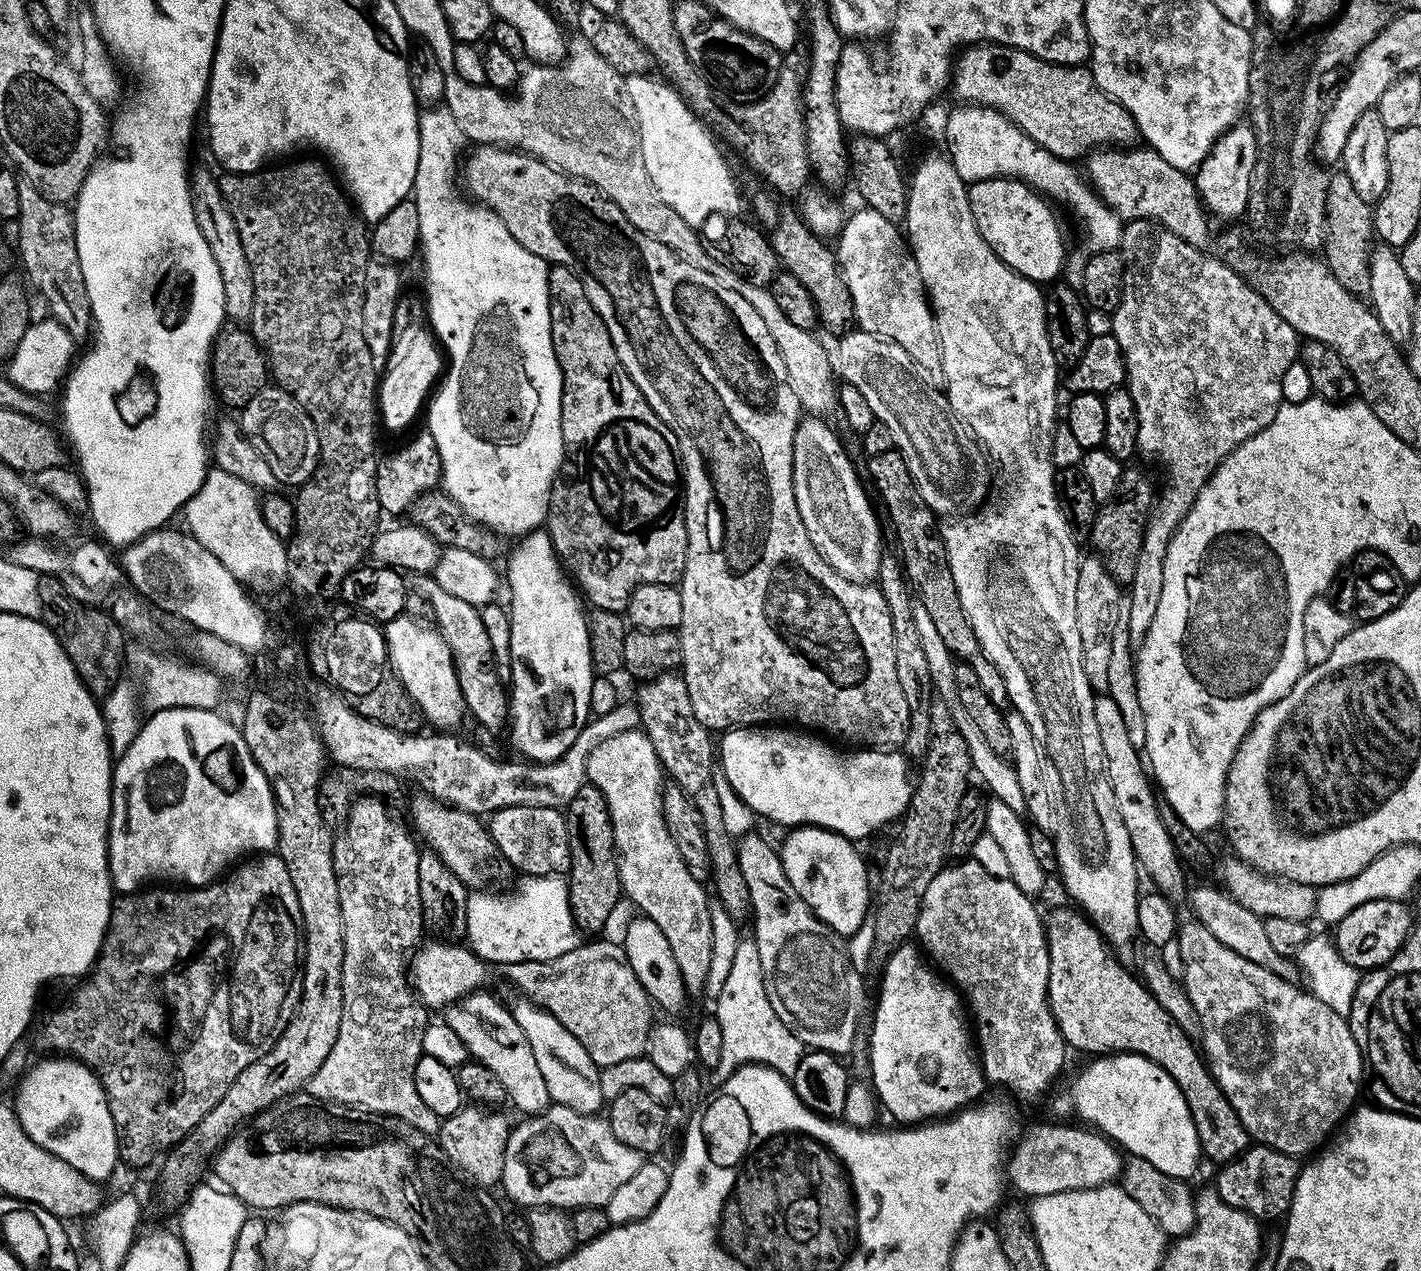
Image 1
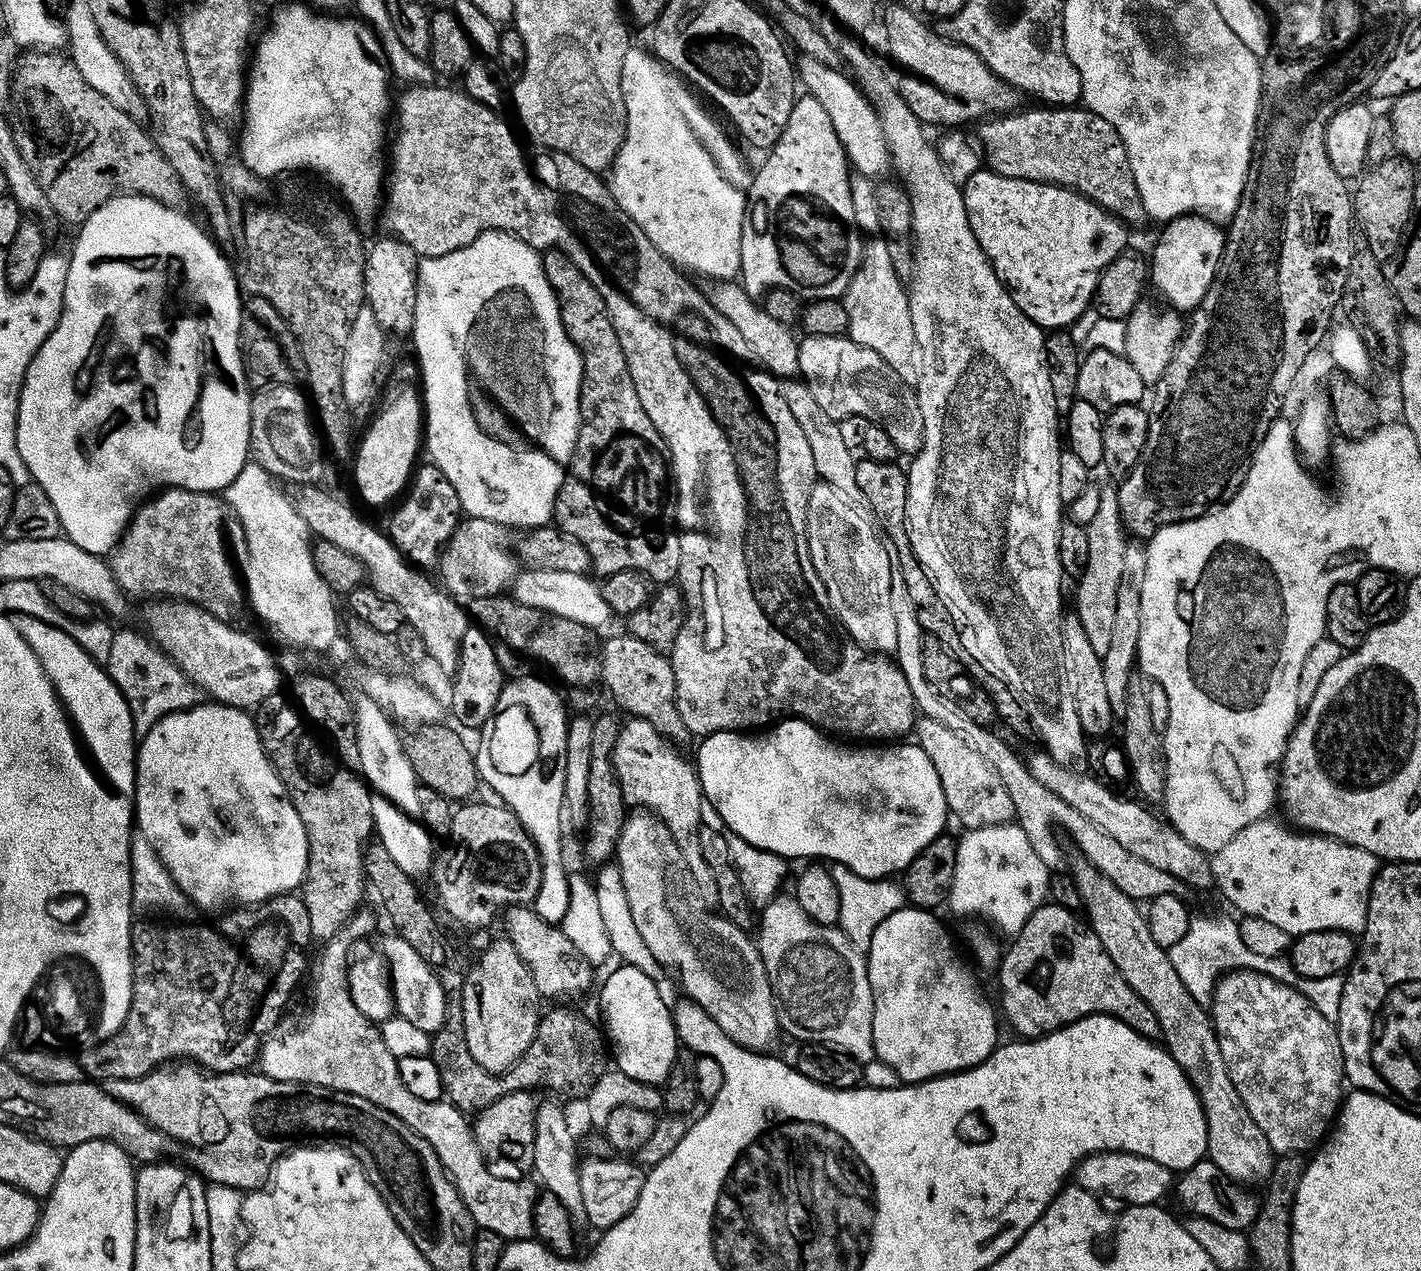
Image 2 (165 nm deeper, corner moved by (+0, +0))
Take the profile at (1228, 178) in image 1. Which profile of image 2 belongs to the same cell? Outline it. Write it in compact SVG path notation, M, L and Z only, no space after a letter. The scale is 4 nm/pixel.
M1189 214L1169 220L1163 225L1156 245L1150 251L1150 282L1160 291L1169 309L1181 314L1191 313L1210 290L1214 274L1224 253L1224 237L1219 223L1200 214Z

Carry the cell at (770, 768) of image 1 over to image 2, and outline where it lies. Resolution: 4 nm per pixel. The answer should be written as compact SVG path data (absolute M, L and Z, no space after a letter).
M785 718L771 725L767 730L760 730L755 734L749 734L747 731L716 732L713 736L703 737L699 741L700 749L696 752L696 760L694 756L694 767L696 775L700 777L700 790L703 799L707 803L708 800L712 803L713 810L720 815L721 822L725 824L723 827L729 833L741 836L746 842L752 843L754 847L785 858L817 856L815 859L820 862L841 863L842 866L848 866L862 878L892 878L903 873L910 866L910 862L914 862L914 858L919 852L926 850L926 846L930 846L930 842L934 842L934 838L941 836L945 831L944 823L950 820L946 796L943 793L942 782L939 781L934 764L930 762L930 758L918 743L904 743L908 742L896 742L891 746L853 746L851 743L833 738L808 720Z

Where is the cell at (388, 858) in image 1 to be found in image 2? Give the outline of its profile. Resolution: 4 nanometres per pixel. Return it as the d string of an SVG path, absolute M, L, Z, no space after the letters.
M357 911L356 915L348 919L344 929L334 938L327 940L321 947L324 949L321 950L320 957L317 960L315 957L310 968L312 1005L309 1006L308 1013L293 1028L269 1035L260 1045L259 1071L278 1082L294 1082L301 1086L315 1086L338 1090L346 1094L358 1094L358 1098L366 1098L366 1102L374 1102L374 1106L382 1106L382 1110L390 1110L390 1114L402 1118L402 1122L406 1122L406 1126L410 1126L410 1130L414 1130L419 1136L426 1138L426 1142L430 1142L430 1146L434 1146L434 1154L438 1154L442 1166L451 1176L454 1186L458 1190L462 1202L466 1202L466 1210L470 1210L477 1228L494 1230L494 1234L498 1234L505 1242L533 1239L537 1185L528 1178L507 1180L490 1174L488 1164L484 1161L484 1155L480 1153L476 1133L469 1117L459 1108L455 1108L447 1099L414 1098L414 1094L410 1094L410 1090L406 1090L406 1082L402 1082L398 1057L390 1054L390 1050L386 1050L386 1042L382 1042L379 1027L368 1020L366 1014L362 1014L361 1010L358 1010L358 1006L354 1004L354 998L351 997L351 990L348 988L349 952L356 940L371 937L371 932L376 928L375 918L364 911Z

